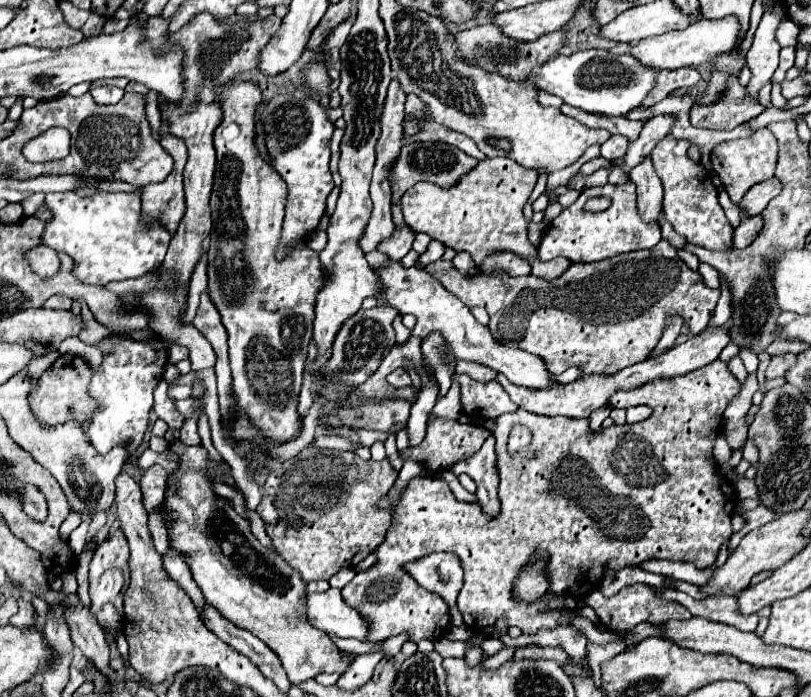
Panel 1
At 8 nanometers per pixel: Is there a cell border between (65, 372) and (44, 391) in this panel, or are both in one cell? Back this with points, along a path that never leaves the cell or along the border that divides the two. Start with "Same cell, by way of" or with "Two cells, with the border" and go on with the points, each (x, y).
Same cell, by way of (62, 390)

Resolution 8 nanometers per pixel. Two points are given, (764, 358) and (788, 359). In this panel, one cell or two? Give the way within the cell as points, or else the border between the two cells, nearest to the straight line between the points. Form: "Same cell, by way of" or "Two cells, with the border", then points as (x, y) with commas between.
Two cells, with the border (767, 380), (767, 378), (765, 378), (765, 370), (767, 370), (767, 368), (769, 367), (772, 357)

